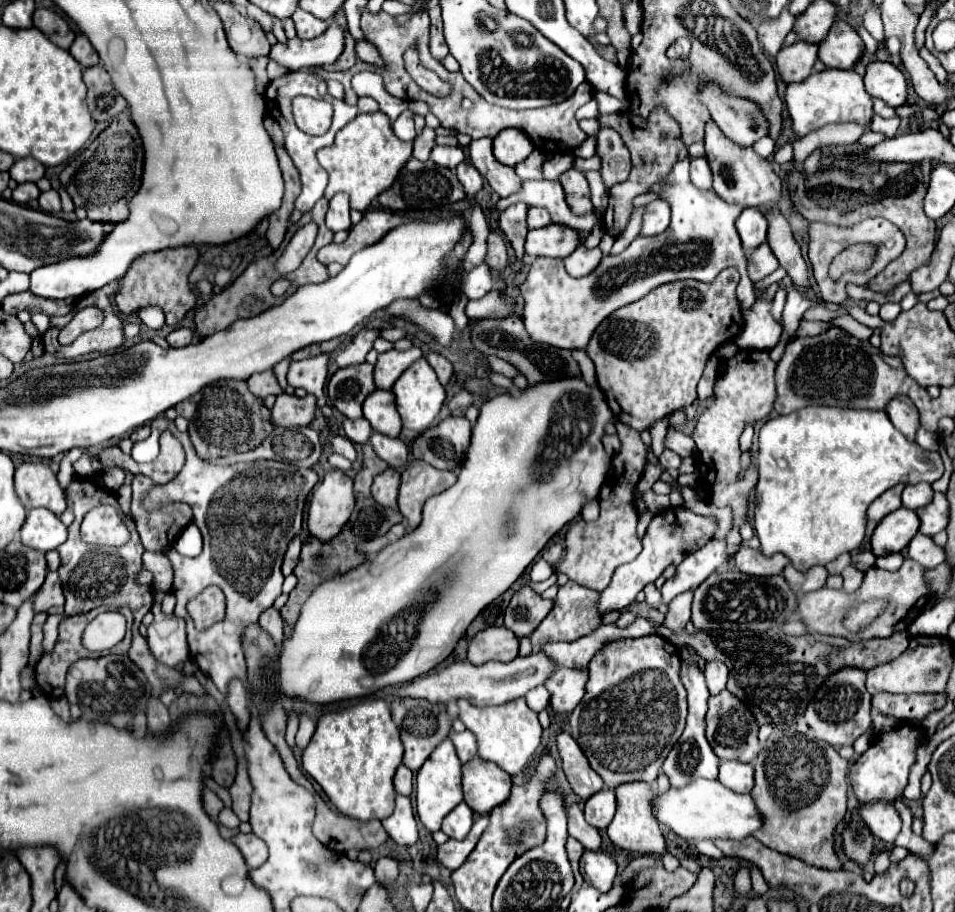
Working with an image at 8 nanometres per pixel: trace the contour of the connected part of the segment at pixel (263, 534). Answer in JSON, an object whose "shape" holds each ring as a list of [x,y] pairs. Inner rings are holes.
{"shape":[[[179,431],[179,441],[185,449],[185,467],[169,485],[151,489],[145,497],[145,507],[155,511],[155,507],[165,505],[167,501],[183,501],[193,509],[193,523],[203,535],[201,555],[191,559],[167,553],[175,571],[175,615],[181,615],[187,621],[191,659],[211,677],[219,691],[227,691],[231,679],[247,677],[241,633],[249,623],[258,621],[259,613],[269,609],[281,595],[283,555],[291,539],[301,531],[303,507],[307,495],[319,481],[319,475],[313,469],[283,461],[253,461],[229,467],[209,465],[195,455],[187,433]],[[207,585],[223,589],[227,597],[227,617],[209,627],[209,631],[197,631],[187,613],[187,603]]]}

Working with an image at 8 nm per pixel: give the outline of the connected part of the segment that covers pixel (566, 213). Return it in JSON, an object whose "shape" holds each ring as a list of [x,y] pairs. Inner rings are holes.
{"shape":[[[525,181],[523,183],[523,189],[507,199],[499,199],[497,201],[497,211],[502,212],[505,207],[517,203],[517,201],[523,201],[527,205],[535,205],[535,207],[543,207],[549,211],[551,219],[555,223],[563,223],[563,225],[569,225],[577,231],[591,231],[595,227],[595,223],[599,221],[595,213],[587,213],[583,217],[577,217],[569,207],[567,207],[567,201],[565,201],[565,195],[563,195],[563,187],[559,181]]]}

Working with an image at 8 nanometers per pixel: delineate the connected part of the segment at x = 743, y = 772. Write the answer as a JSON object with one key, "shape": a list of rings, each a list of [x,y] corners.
{"shape":[[[723,761],[719,765],[719,781],[735,793],[749,793],[753,787],[753,765],[741,761]]]}

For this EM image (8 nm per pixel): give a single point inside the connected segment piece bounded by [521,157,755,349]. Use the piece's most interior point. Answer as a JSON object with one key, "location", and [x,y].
{"location":[561,311]}

